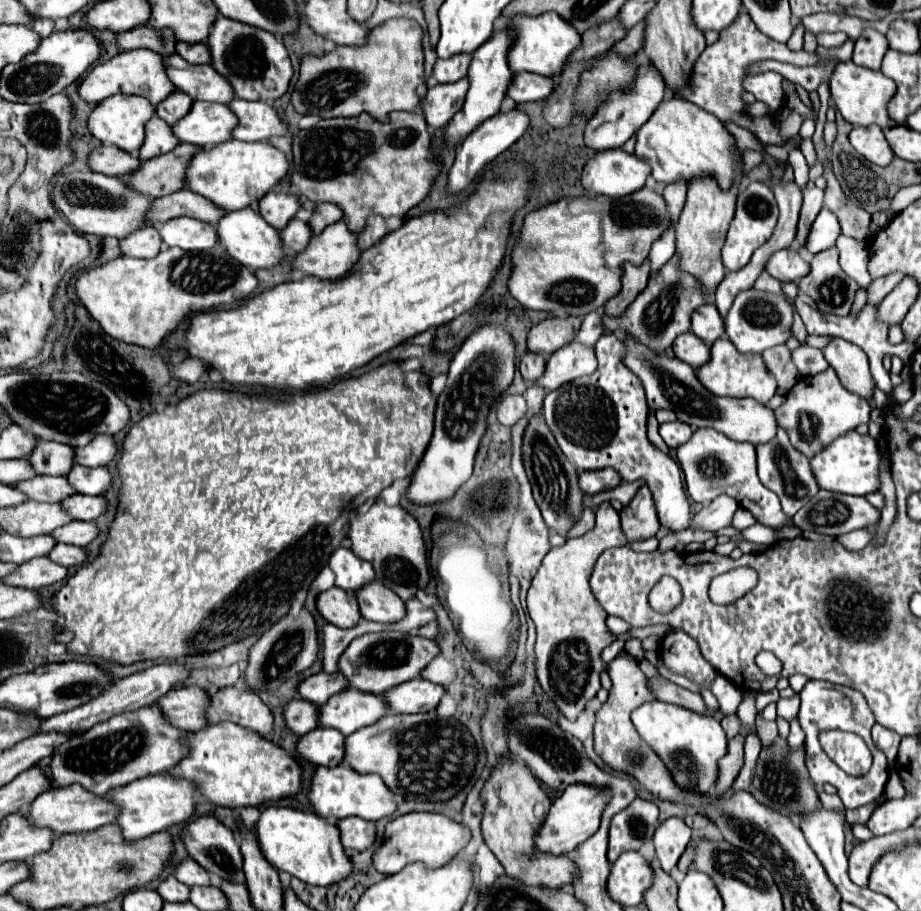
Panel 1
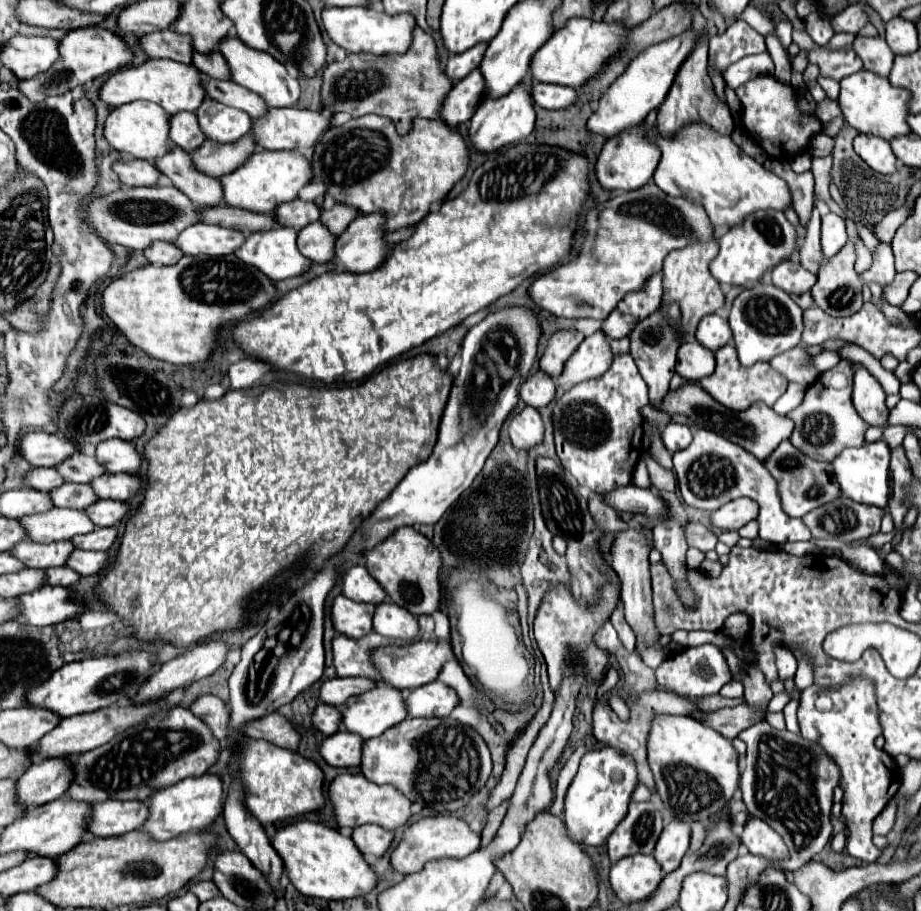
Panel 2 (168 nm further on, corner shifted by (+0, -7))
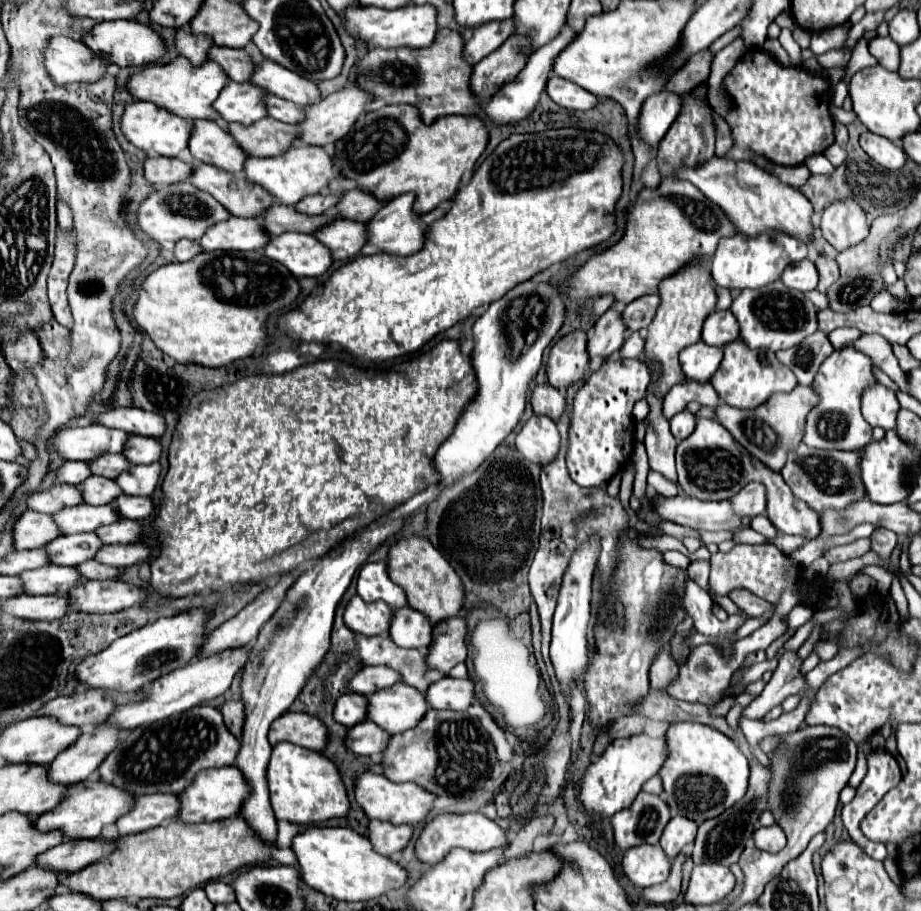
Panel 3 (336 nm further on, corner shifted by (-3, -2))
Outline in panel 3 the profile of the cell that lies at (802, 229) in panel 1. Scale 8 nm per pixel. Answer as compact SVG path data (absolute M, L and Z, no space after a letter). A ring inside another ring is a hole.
M826 252L818 254L816 258L816 268L818 268L818 274L820 274L820 282L818 282L818 290L820 292L826 292L836 280L838 280L838 264L832 256L828 256Z

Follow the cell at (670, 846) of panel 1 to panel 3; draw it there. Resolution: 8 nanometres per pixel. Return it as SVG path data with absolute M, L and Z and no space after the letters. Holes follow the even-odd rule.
M674 816L668 822L668 826L666 826L666 830L664 830L662 838L660 838L660 846L666 852L666 856L670 860L674 860L682 852L682 848L686 844L694 842L696 830L698 830L696 822L690 822L688 818L682 818L682 816Z

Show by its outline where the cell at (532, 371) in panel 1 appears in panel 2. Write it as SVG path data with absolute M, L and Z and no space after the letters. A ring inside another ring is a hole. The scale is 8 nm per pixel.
M537 371L519 387L519 397L527 405L541 409L555 399L555 383L549 375L545 375L543 371Z

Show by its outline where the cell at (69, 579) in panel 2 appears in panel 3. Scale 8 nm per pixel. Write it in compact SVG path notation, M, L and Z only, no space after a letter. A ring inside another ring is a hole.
M82 562L80 566L74 566L78 570L78 574L86 580L110 580L116 578L120 574L120 568L112 568L112 566L102 566L98 562Z

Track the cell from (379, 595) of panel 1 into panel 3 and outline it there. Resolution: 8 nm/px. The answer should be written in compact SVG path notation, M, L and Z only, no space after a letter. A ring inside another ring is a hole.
M402 606L396 608L390 620L390 638L402 646L402 648L426 648L430 644L430 634L432 634L432 626L428 622L428 618L410 608L410 606Z

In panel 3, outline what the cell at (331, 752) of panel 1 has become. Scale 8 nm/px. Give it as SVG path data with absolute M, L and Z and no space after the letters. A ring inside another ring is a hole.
M362 720L348 730L346 748L358 756L372 756L382 752L382 746L386 746L386 738L390 738L390 734L378 730L378 726L374 726L372 722Z

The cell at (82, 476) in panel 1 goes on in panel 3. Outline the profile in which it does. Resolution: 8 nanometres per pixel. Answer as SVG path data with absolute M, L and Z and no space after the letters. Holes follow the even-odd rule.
M148 464L148 466L130 466L130 470L122 472L114 482L122 488L124 494L132 496L150 496L158 484L160 478L160 464Z

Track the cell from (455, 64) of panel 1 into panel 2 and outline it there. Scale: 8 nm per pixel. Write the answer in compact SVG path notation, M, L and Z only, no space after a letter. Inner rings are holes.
M479 43L479 47L471 47L471 51L463 51L459 55L453 55L445 67L445 73L453 79L459 81L465 75L469 75L473 69L479 67L483 55L485 55L487 43Z

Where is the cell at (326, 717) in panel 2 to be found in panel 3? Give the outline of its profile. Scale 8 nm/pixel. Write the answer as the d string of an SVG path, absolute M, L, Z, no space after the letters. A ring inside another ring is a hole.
M354 692L342 694L334 704L334 720L346 728L366 718L366 698Z

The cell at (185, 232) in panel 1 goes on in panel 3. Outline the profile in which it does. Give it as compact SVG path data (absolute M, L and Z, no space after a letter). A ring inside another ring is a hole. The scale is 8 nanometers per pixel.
M230 216L224 222L212 224L198 244L204 250L260 250L266 238L256 218Z

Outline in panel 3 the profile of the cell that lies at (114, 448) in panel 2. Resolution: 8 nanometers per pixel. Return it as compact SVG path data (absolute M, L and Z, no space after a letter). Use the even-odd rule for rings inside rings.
M128 436L122 454L130 464L152 464L160 458L162 446L156 438L146 436Z

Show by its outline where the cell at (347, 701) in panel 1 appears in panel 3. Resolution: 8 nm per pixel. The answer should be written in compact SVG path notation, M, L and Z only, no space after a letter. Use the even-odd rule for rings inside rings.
M396 682L394 686L368 696L366 720L372 720L388 734L398 734L398 730L414 726L426 710L426 700L416 688L406 682Z

